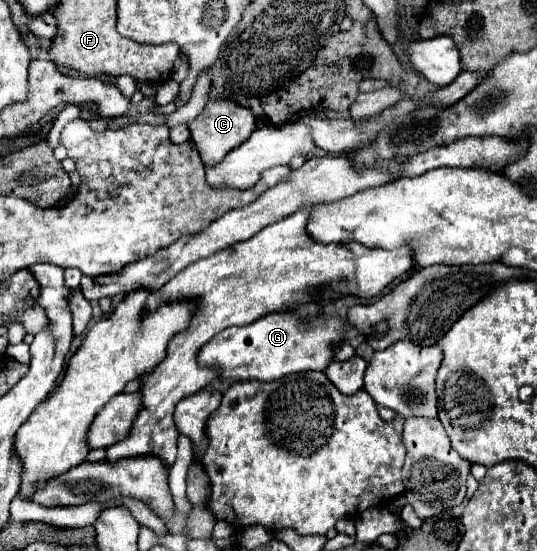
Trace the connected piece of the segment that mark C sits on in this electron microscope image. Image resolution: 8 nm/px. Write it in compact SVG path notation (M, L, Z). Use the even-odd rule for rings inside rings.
M209 101L203 109L203 113L191 121L189 125L191 131L191 141L197 145L201 159L207 165L215 165L219 163L231 149L235 149L237 145L241 145L245 139L249 139L249 135L255 131L255 115L251 109L241 107L233 101Z

